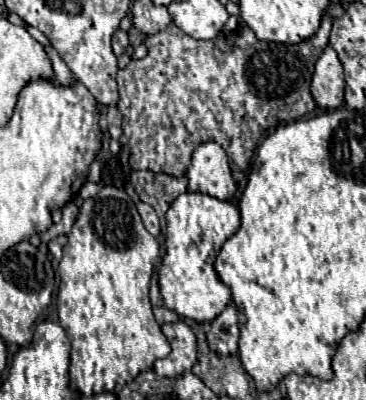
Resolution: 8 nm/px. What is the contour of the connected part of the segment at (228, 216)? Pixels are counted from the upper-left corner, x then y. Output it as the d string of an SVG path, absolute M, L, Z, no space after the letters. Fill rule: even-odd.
M201 192L181 194L167 210L167 252L159 268L159 286L165 306L181 318L211 322L231 304L231 288L215 272L215 258L223 242L239 228L239 210L227 200Z

